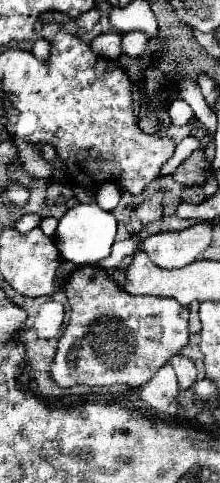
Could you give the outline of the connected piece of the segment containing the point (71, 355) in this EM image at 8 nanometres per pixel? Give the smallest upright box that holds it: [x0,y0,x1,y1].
[52,265,188,387]

